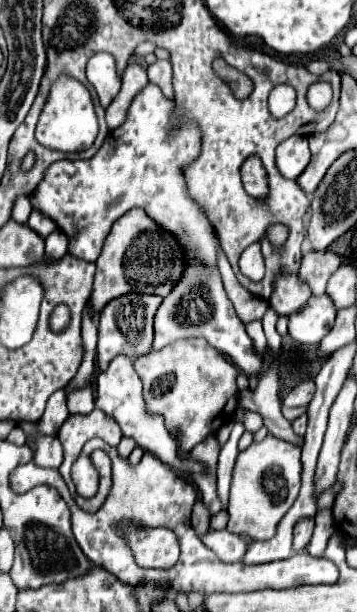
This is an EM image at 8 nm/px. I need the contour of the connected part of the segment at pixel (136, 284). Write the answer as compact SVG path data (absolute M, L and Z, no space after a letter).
M131 208L127 214L113 222L95 264L97 272L89 300L93 316L99 316L111 300L123 294L169 294L183 270L181 248L177 246L177 242L165 242L165 230L161 230L141 208Z

